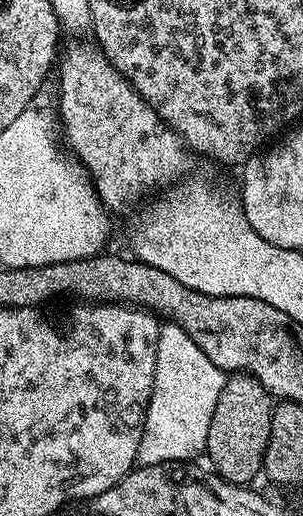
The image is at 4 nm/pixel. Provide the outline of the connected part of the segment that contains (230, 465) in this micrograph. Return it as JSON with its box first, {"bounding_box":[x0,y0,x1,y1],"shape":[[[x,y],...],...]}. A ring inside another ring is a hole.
{"bounding_box":[205,373,272,486],"shape":[[[231,373],[226,378],[220,391],[220,399],[216,399],[216,411],[212,411],[212,423],[208,427],[205,456],[210,457],[213,472],[232,484],[249,486],[254,476],[263,472],[262,460],[270,438],[270,411],[272,398],[270,393],[250,373]]]}

